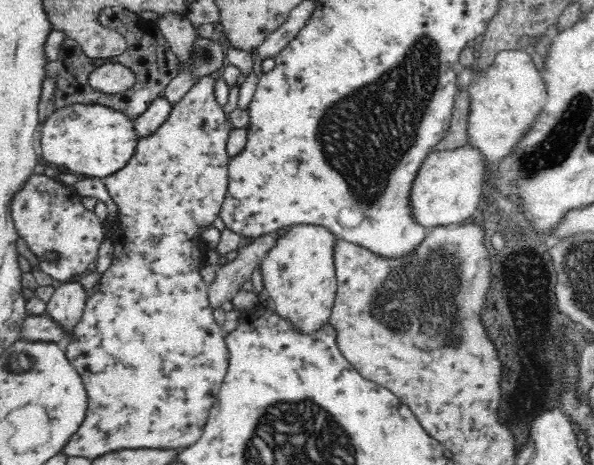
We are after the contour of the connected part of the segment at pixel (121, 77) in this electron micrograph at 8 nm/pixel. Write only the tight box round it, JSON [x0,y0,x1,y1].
[88,60,135,93]

